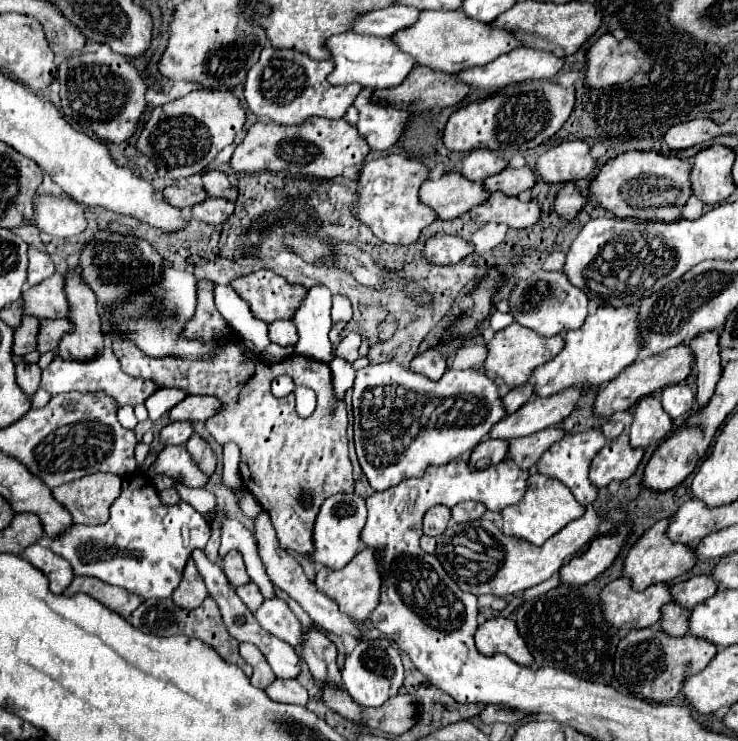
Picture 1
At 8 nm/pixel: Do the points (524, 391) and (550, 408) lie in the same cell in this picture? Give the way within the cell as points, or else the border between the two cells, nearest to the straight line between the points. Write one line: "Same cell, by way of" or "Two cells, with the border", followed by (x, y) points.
Two cells, with the border (507, 414), (515, 413), (520, 407), (523, 407), (524, 403), (527, 403), (533, 396)

